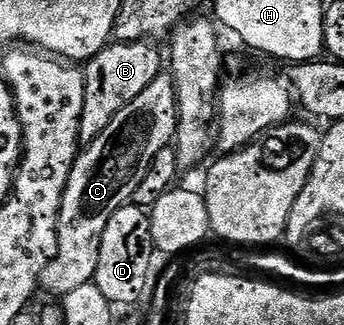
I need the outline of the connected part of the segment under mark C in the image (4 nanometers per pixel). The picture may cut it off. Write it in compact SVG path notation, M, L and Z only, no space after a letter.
M162 73L155 77L155 81L151 81L151 85L147 85L147 89L143 89L143 93L139 93L139 97L135 97L135 101L123 105L123 109L115 113L111 125L107 125L107 129L103 129L103 133L99 133L99 137L95 137L95 141L88 143L78 154L61 198L61 212L57 222L57 255L41 274L42 292L64 297L71 293L71 289L79 289L79 285L94 282L103 229L107 229L107 221L115 217L117 210L132 200L135 189L142 183L143 177L147 177L147 169L151 169L151 161L159 149L170 146L176 140L177 116L177 85L173 82L172 74Z

